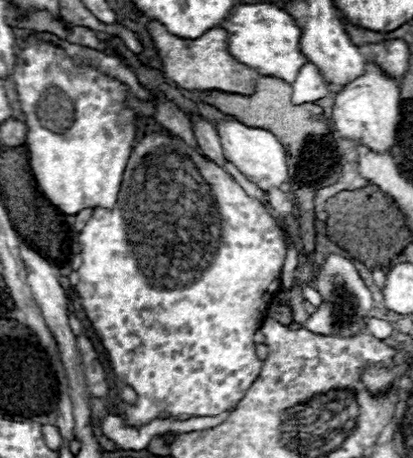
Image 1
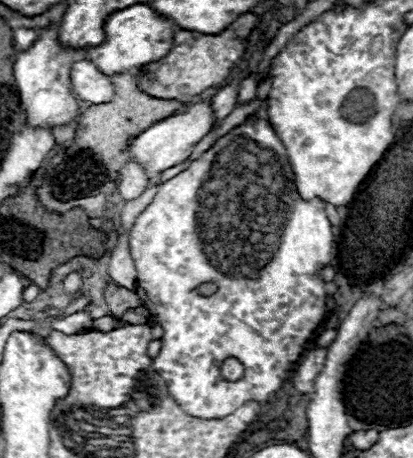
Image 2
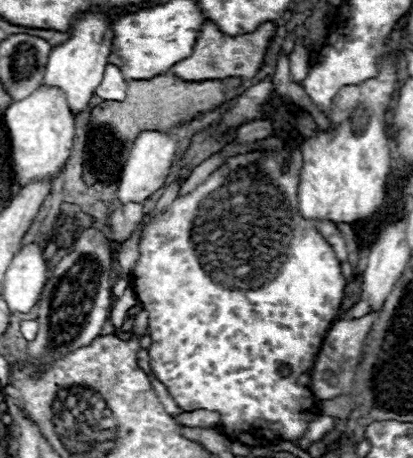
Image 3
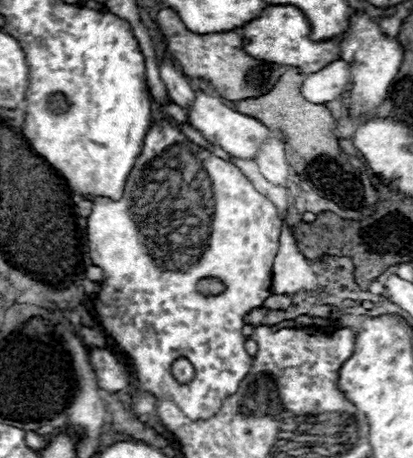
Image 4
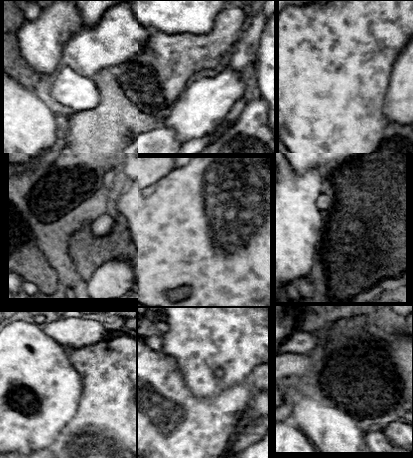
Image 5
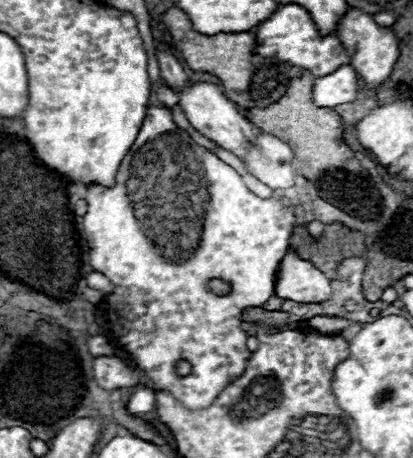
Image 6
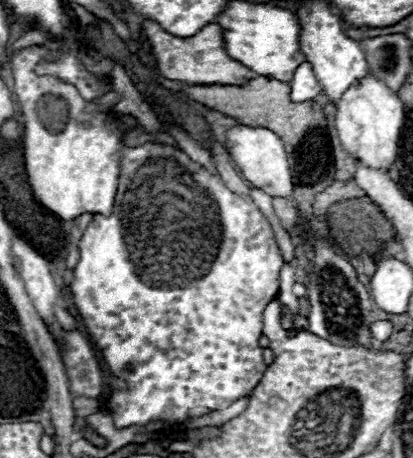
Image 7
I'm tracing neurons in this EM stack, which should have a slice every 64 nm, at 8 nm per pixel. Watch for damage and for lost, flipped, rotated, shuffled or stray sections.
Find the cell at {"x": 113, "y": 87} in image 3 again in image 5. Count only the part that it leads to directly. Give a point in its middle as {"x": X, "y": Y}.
{"x": 73, "y": 91}

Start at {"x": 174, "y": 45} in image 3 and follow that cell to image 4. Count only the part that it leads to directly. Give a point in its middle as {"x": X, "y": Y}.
{"x": 280, "y": 35}

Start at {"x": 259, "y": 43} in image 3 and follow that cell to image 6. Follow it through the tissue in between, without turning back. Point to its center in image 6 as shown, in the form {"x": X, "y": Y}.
{"x": 251, "y": 81}

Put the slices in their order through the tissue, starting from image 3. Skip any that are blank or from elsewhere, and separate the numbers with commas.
3, 7, 1, 2, 4, 6, 5

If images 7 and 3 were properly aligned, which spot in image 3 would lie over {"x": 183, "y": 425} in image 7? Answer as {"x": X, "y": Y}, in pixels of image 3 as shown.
{"x": 229, "y": 425}

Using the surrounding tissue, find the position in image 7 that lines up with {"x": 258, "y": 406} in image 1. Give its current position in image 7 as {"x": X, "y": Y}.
{"x": 263, "y": 406}

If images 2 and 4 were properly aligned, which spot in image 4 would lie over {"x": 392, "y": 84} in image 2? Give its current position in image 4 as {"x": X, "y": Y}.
{"x": 24, "y": 84}

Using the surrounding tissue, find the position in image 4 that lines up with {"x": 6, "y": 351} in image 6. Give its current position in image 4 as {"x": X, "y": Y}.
{"x": 3, "y": 346}

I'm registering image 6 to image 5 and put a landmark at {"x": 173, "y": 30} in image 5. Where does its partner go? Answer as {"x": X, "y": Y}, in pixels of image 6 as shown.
{"x": 237, "y": 29}

